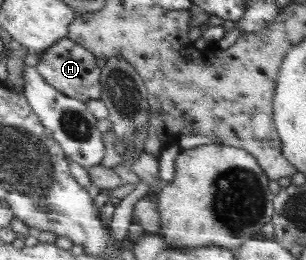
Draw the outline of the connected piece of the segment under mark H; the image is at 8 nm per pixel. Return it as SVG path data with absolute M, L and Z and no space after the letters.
M68 37L59 39L57 45L41 52L37 68L45 76L45 80L63 93L69 94L69 97L81 98L81 101L90 102L101 99L101 96L103 96L101 61L95 53L83 47L83 45L79 45L73 39Z

